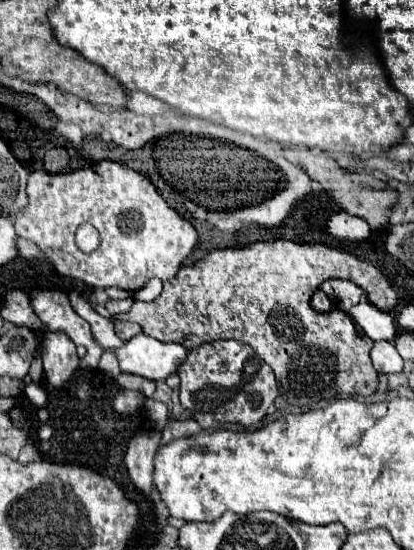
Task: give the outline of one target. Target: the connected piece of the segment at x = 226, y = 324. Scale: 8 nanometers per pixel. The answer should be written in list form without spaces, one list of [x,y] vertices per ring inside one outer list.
[[[291,240],[275,242],[255,242],[243,248],[221,248],[209,252],[205,258],[193,266],[183,266],[175,278],[163,284],[163,292],[153,302],[135,300],[127,314],[117,314],[119,320],[137,322],[143,334],[157,338],[161,342],[183,344],[185,348],[197,348],[203,342],[217,338],[231,338],[249,344],[273,370],[281,396],[287,404],[301,408],[315,408],[321,402],[335,400],[335,396],[371,396],[375,394],[379,374],[373,370],[369,360],[369,350],[373,340],[369,340],[353,322],[353,318],[339,308],[329,312],[317,312],[311,308],[311,296],[321,282],[329,278],[345,278],[361,286],[371,304],[379,310],[389,312],[397,292],[391,282],[369,262],[359,260],[349,252],[335,250],[325,244],[297,244]]]

